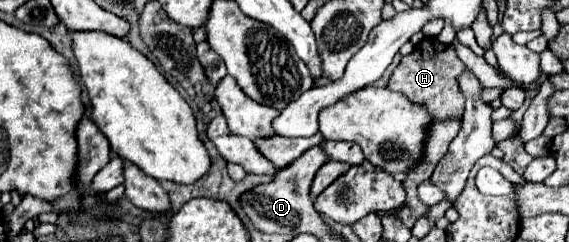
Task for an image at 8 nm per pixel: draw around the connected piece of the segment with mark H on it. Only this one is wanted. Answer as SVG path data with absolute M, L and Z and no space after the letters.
M423 41L415 51L399 63L389 79L389 89L407 95L413 103L427 105L427 111L435 115L435 121L443 121L447 117L461 117L463 115L463 93L459 91L457 77L465 71L465 65L457 57L451 45L441 47L435 41Z

